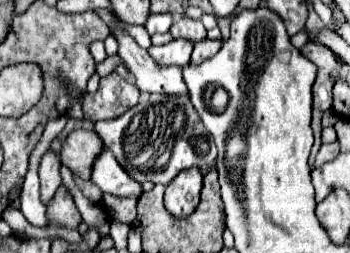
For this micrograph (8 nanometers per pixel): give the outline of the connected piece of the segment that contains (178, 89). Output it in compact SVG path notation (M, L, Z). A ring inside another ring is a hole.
M123 27L111 29L111 35L119 43L117 55L121 57L121 63L135 77L135 85L141 93L187 95L187 87L181 77L181 67L157 65L155 59L145 49L141 49Z

